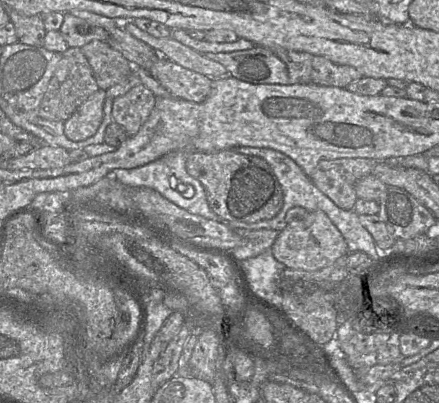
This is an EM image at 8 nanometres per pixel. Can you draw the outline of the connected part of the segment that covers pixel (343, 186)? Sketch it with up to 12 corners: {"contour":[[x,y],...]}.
{"contour":[[369,158],[322,160],[310,179],[336,206],[353,210]]}

